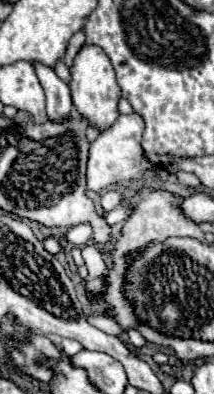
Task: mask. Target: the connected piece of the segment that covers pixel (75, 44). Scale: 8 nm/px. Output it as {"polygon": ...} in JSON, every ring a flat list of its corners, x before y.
{"polygon":[[77,31,77,33,71,37,71,41,69,41,69,47,67,47,67,53,65,53,65,59,63,59,67,67,71,67,71,65,73,65,73,59,75,59,75,55,79,53,79,49,81,49,83,41,85,41,85,35,83,35,83,31]]}

